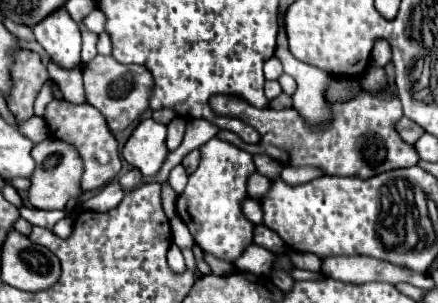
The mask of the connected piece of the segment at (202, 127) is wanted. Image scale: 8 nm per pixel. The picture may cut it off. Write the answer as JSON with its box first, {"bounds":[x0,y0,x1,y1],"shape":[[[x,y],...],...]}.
{"bounds":[158,119,219,183],"shape":[[[205,119],[189,120],[187,122],[182,145],[166,157],[168,161],[166,161],[164,169],[162,169],[162,175],[158,175],[158,183],[160,183],[160,181],[166,181],[166,179],[168,179],[168,173],[170,173],[172,167],[176,167],[176,165],[178,165],[178,163],[180,163],[190,151],[200,149],[204,143],[215,137],[218,131],[219,128],[216,125]]]}

